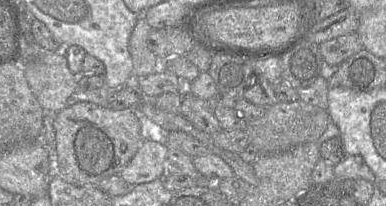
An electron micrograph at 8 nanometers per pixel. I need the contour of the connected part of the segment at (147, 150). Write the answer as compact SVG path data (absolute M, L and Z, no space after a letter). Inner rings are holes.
M144 140L136 155L119 175L131 185L163 178L167 152L166 144Z

